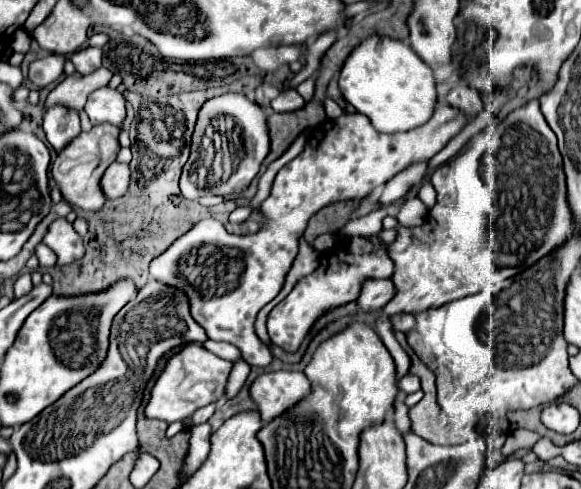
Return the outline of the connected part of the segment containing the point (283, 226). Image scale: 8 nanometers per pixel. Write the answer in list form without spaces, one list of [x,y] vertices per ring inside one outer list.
[[[450,105],[436,107],[430,121],[426,121],[422,127],[416,127],[416,129],[410,129],[404,133],[394,133],[394,135],[378,133],[370,125],[366,115],[362,115],[362,113],[352,113],[352,115],[344,113],[338,119],[328,119],[310,133],[304,151],[276,173],[270,195],[260,205],[260,213],[266,217],[266,221],[258,233],[232,235],[226,231],[226,227],[220,221],[202,219],[186,235],[176,239],[162,255],[158,255],[150,263],[148,279],[164,283],[164,285],[172,285],[172,287],[180,289],[182,293],[186,293],[194,321],[206,329],[206,333],[212,341],[232,343],[242,351],[242,357],[248,365],[266,367],[272,363],[272,353],[254,333],[254,321],[256,321],[258,311],[280,293],[284,273],[288,273],[288,269],[298,253],[298,237],[304,233],[308,219],[328,203],[334,203],[340,199],[366,197],[378,185],[384,185],[388,179],[392,179],[398,171],[402,171],[410,163],[434,157],[468,123],[470,123],[470,117],[464,111],[458,111],[456,107],[450,107]]]

